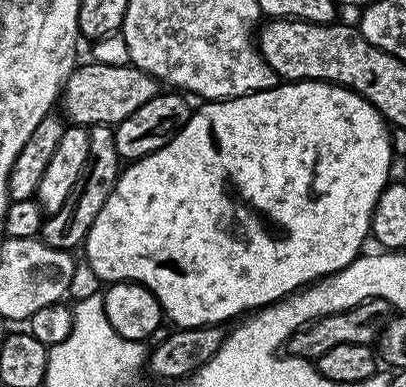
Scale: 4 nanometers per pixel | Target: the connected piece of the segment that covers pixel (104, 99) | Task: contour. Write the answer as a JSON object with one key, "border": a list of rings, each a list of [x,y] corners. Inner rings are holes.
{"border":[[[79,63],[62,85],[60,108],[63,108],[61,111],[71,125],[119,124],[124,118],[128,118],[128,114],[133,114],[139,106],[148,102],[148,98],[157,96],[160,91],[159,81],[139,68],[124,64],[89,63]]]}

